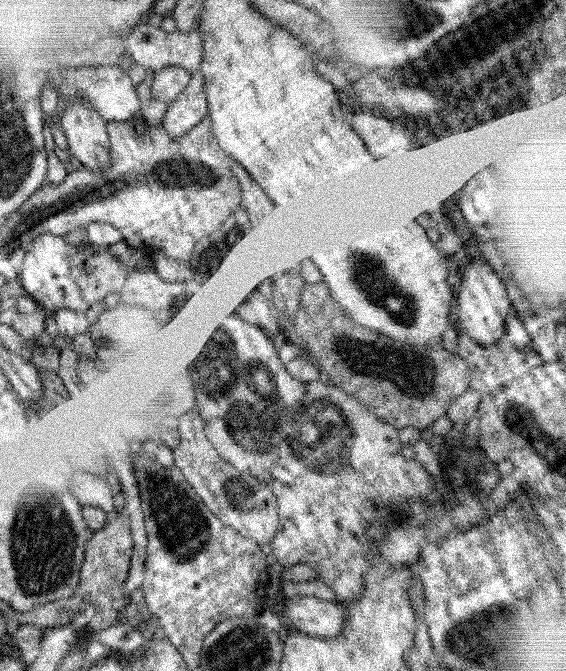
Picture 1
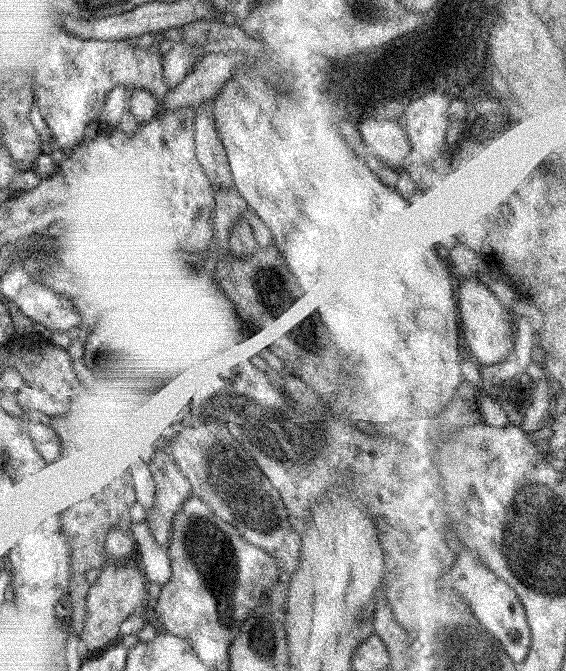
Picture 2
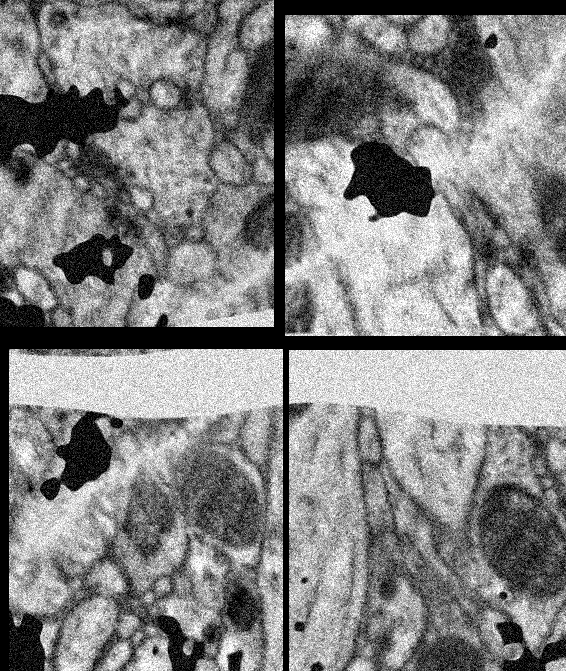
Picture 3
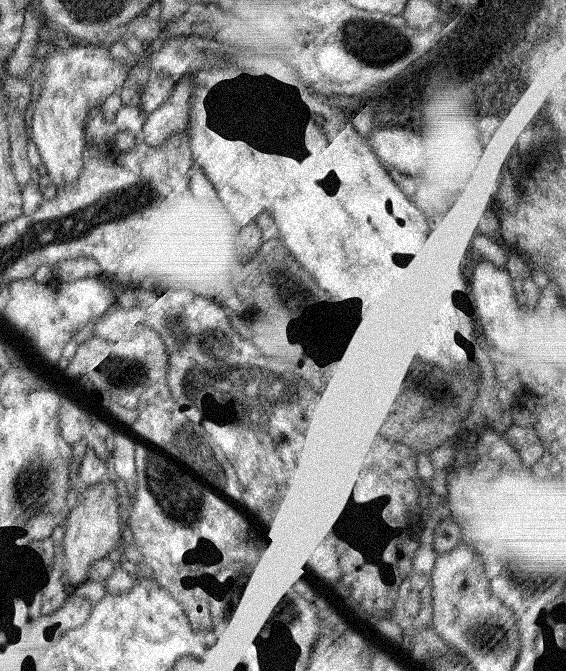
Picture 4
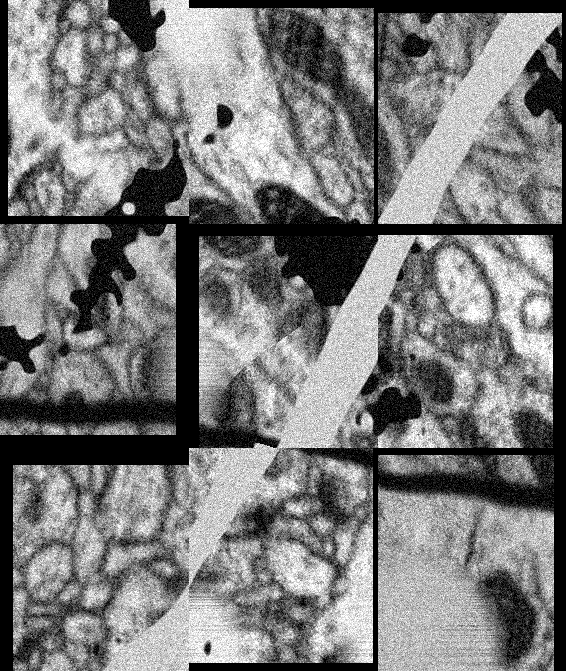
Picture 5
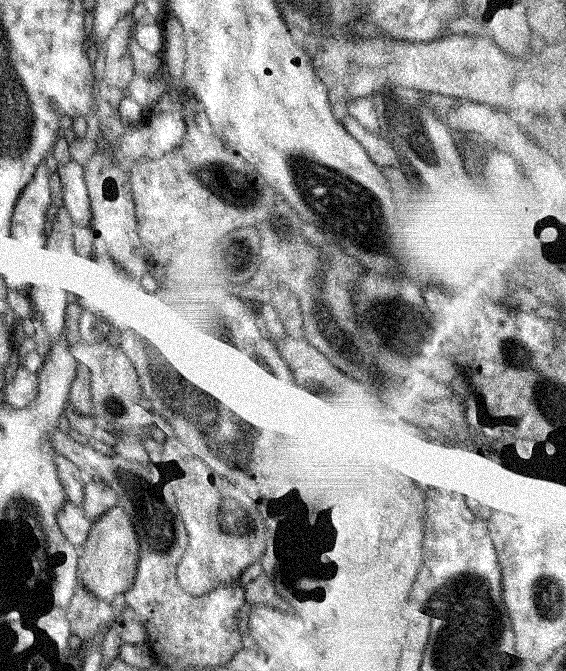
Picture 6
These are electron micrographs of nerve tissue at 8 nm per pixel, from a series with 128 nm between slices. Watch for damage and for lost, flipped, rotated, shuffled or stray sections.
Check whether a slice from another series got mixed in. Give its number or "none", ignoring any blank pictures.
none

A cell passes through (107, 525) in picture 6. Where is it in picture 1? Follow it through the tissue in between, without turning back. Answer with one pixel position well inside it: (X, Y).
(105, 572)

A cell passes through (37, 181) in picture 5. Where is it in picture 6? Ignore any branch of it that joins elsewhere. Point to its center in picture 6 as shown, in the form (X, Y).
(76, 198)

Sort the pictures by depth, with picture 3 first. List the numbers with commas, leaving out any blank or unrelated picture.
3, 2, 4, 1, 6, 5

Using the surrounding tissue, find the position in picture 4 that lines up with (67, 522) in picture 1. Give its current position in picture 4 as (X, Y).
(64, 467)

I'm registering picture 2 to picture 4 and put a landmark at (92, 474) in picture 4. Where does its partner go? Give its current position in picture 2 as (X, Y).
(114, 535)

